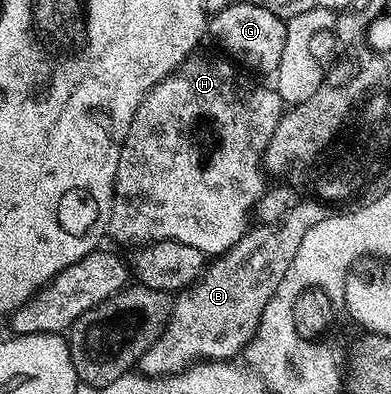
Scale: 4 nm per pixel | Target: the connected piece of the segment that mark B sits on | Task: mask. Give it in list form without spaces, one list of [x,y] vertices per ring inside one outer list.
[[[318,199],[310,200],[300,200],[299,205],[277,222],[259,223],[248,228],[246,235],[228,253],[216,256],[192,285],[179,290],[174,298],[167,326],[142,350],[144,353],[139,357],[138,369],[142,376],[169,377],[190,369],[196,363],[227,361],[235,359],[235,356],[238,358],[244,352],[248,343],[254,339],[266,303],[277,290],[277,283],[281,283],[285,271],[289,271],[289,263],[293,263],[293,255],[297,255],[297,250],[305,240],[305,234],[316,223],[321,223],[321,219],[329,216],[328,206],[324,202]]]

